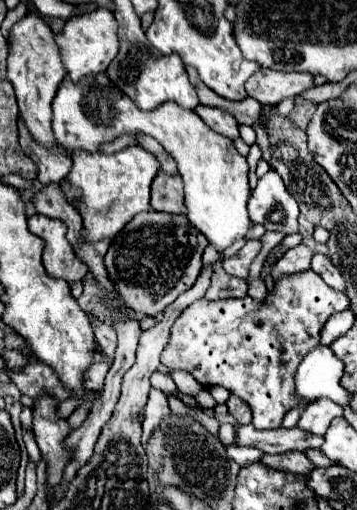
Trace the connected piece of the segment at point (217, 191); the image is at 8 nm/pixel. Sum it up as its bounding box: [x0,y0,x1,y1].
[52,73,252,249]

